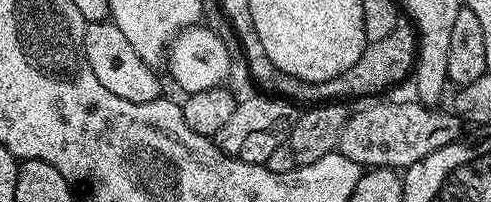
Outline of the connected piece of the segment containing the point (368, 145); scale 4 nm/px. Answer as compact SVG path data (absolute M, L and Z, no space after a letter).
M419 101L412 103L376 103L373 107L353 110L340 131L338 150L361 168L391 167L407 169L430 153L461 138L462 120L451 110L440 111Z

